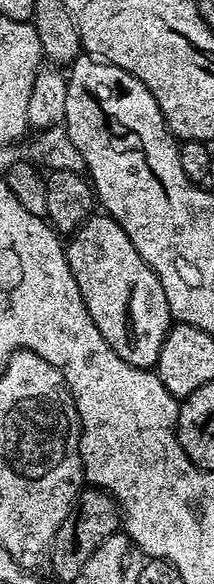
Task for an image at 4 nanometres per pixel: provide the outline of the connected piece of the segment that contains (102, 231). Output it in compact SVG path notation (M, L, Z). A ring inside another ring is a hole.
M93 214L77 231L71 232L69 239L72 240L67 240L66 250L70 273L74 273L82 301L86 301L86 309L106 345L130 365L155 368L162 341L174 323L162 281L138 257L130 237L108 215Z

